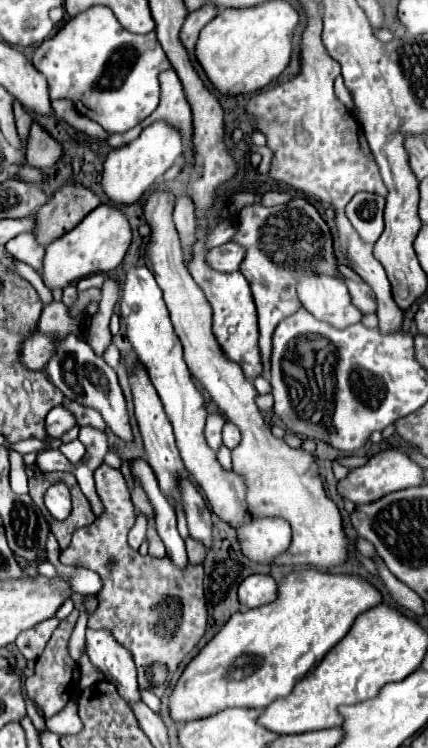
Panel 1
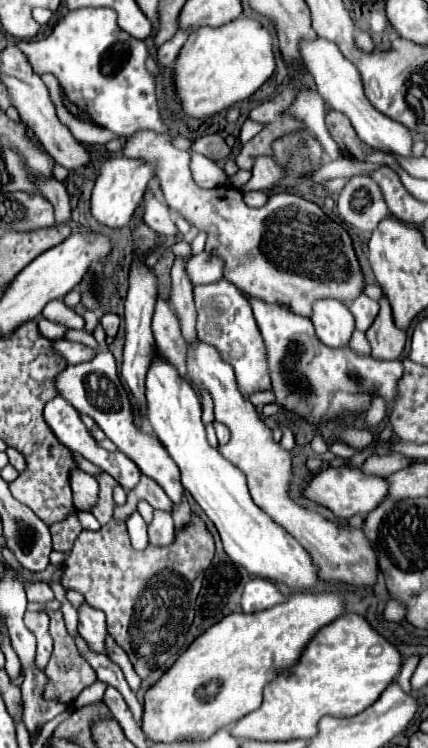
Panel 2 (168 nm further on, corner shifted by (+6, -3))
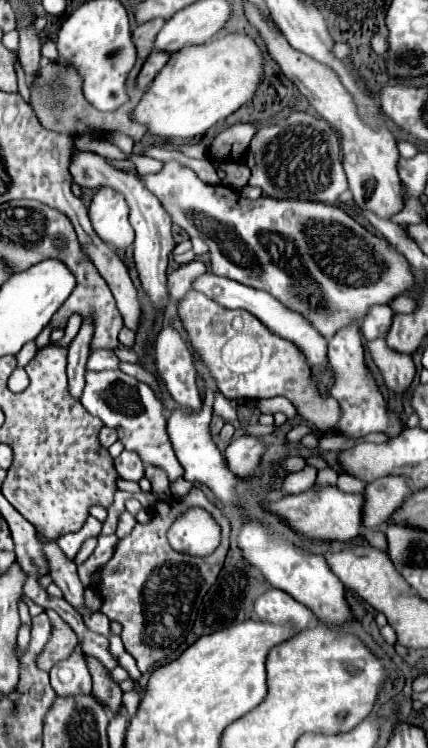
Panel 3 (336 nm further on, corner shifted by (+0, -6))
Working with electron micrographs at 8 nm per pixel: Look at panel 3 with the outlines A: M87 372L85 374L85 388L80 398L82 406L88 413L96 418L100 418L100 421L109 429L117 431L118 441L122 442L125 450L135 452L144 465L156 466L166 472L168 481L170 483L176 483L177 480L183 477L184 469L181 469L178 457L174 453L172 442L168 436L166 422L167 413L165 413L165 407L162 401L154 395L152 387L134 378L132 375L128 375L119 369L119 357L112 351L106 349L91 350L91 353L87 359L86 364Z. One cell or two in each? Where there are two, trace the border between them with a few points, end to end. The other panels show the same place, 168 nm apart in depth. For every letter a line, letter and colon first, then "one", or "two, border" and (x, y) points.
A: two, border (118, 369), (102, 370), (87, 371)

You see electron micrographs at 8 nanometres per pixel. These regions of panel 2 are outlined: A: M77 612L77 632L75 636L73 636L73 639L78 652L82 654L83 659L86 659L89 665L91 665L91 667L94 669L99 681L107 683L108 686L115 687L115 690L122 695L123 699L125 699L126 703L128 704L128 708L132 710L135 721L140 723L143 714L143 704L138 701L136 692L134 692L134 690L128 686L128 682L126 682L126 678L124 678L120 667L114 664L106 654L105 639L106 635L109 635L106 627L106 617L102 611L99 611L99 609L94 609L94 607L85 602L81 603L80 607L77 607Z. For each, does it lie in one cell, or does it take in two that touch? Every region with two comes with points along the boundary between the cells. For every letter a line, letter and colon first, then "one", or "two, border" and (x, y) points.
A: two, border (76, 633), (94, 650), (105, 654)

